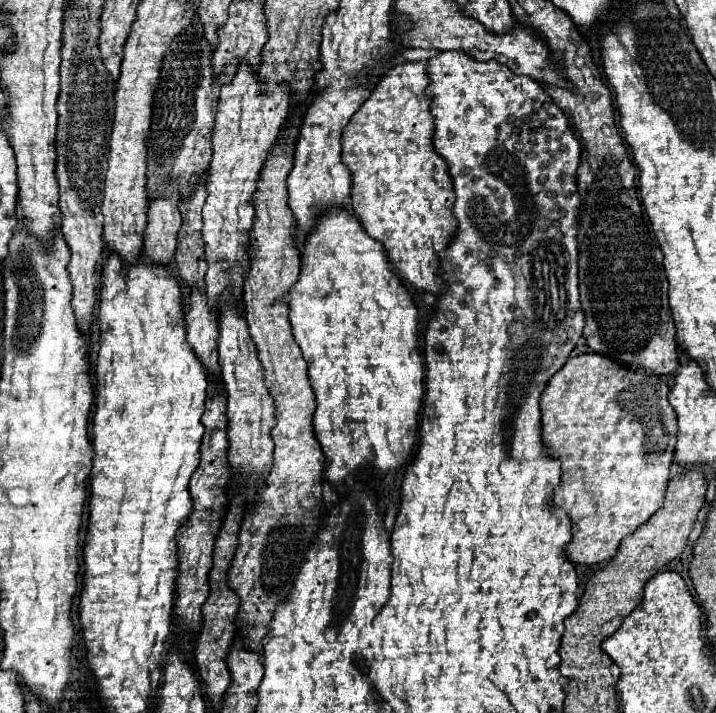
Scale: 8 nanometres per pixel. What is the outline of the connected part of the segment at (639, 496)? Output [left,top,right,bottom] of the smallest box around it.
[540,354,676,564]

